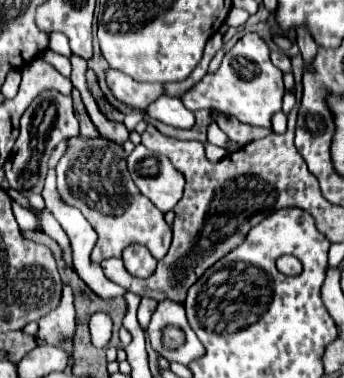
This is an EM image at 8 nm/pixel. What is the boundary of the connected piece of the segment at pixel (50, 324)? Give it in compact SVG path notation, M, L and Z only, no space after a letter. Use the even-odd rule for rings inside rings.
M68 284L62 288L62 298L56 310L40 318L38 322L38 344L58 344L62 338L74 334L74 294Z

